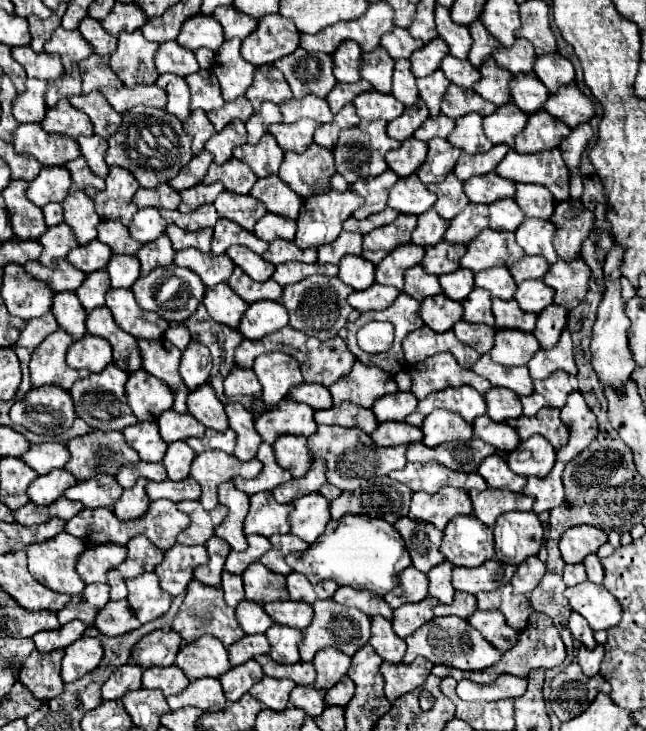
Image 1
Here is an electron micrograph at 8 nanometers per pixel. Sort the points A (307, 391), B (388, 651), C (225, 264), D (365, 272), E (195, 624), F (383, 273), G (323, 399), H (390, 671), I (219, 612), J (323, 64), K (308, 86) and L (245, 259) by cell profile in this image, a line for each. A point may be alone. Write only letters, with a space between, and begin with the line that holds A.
A G
B
C
D
E I
F
H
J K
L

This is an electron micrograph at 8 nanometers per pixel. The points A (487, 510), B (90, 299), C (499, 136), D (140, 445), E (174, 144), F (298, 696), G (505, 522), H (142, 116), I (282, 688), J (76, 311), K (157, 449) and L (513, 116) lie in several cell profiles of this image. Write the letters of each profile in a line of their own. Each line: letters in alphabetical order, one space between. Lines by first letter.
A
B
C L
D K
E H
F
G
I
J

